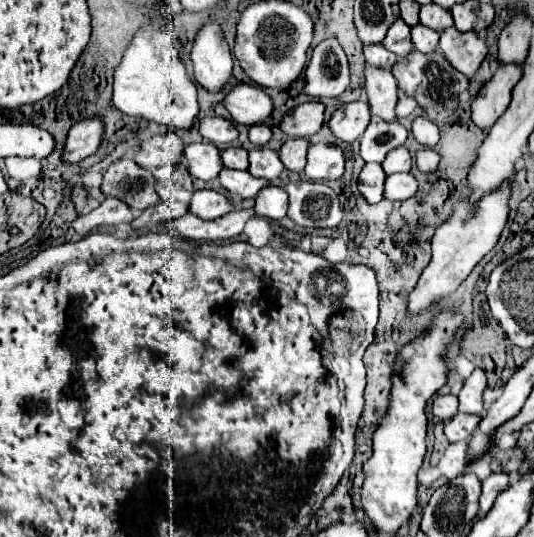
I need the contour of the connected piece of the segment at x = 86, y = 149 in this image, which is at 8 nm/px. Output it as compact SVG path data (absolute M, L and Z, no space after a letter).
M91 118L91 120L81 120L75 126L71 126L65 146L63 146L63 154L61 160L65 164L75 164L81 162L83 158L91 156L97 146L103 140L103 126L99 118Z

